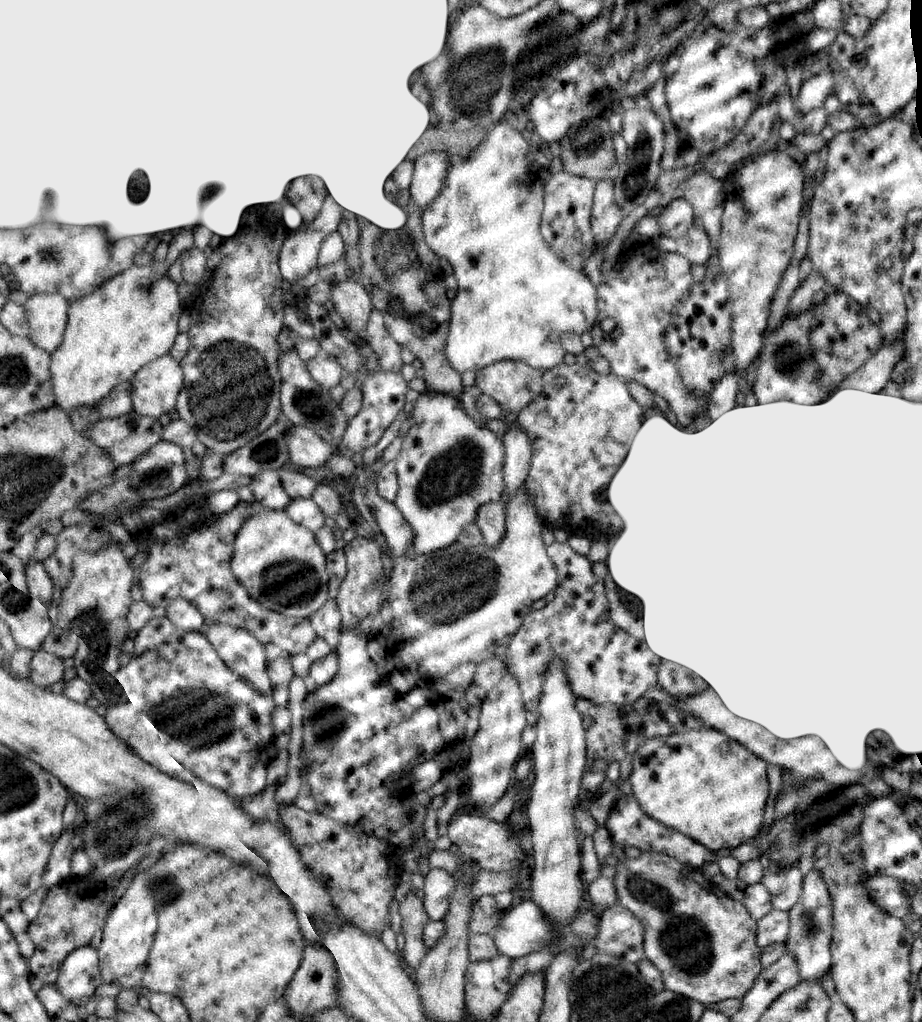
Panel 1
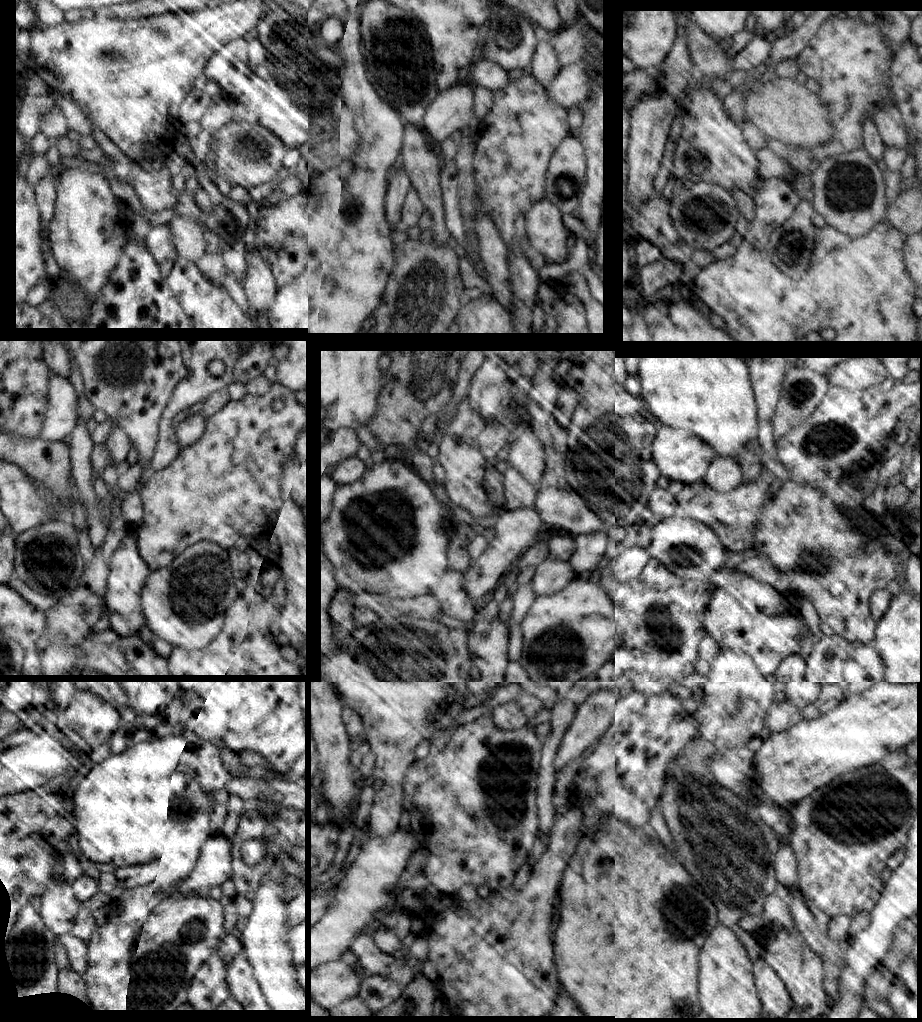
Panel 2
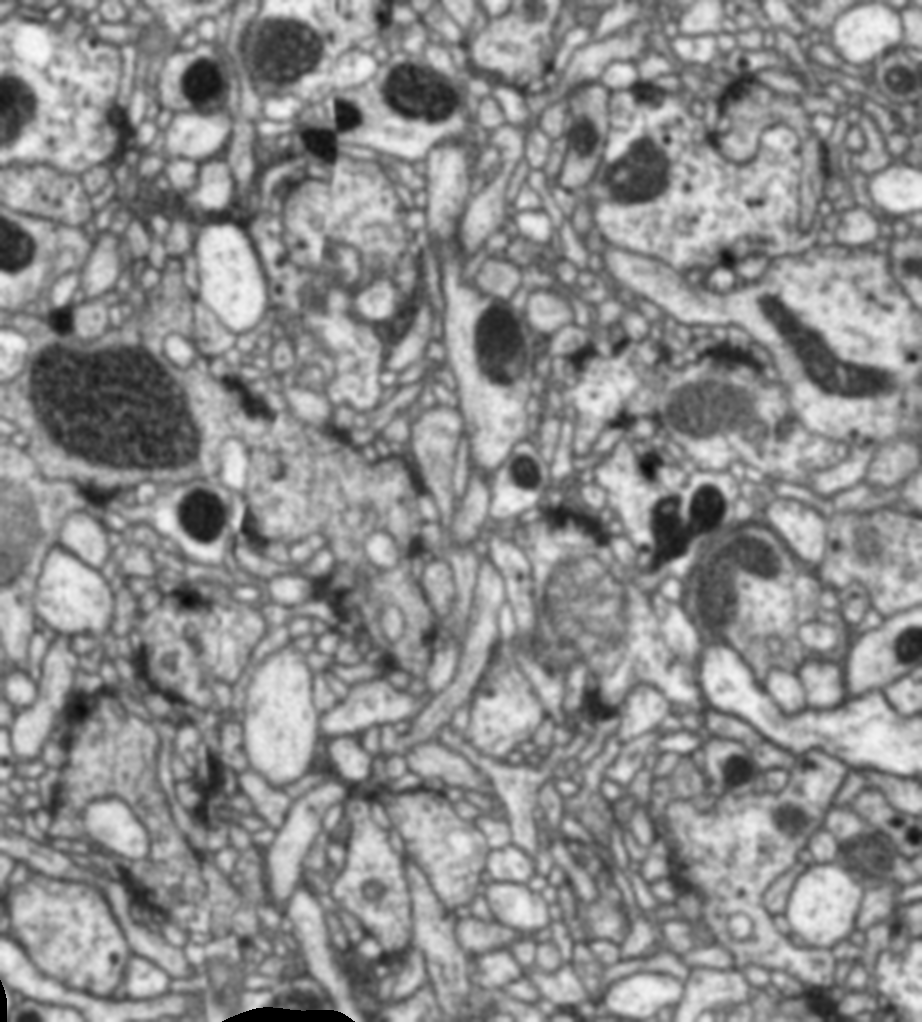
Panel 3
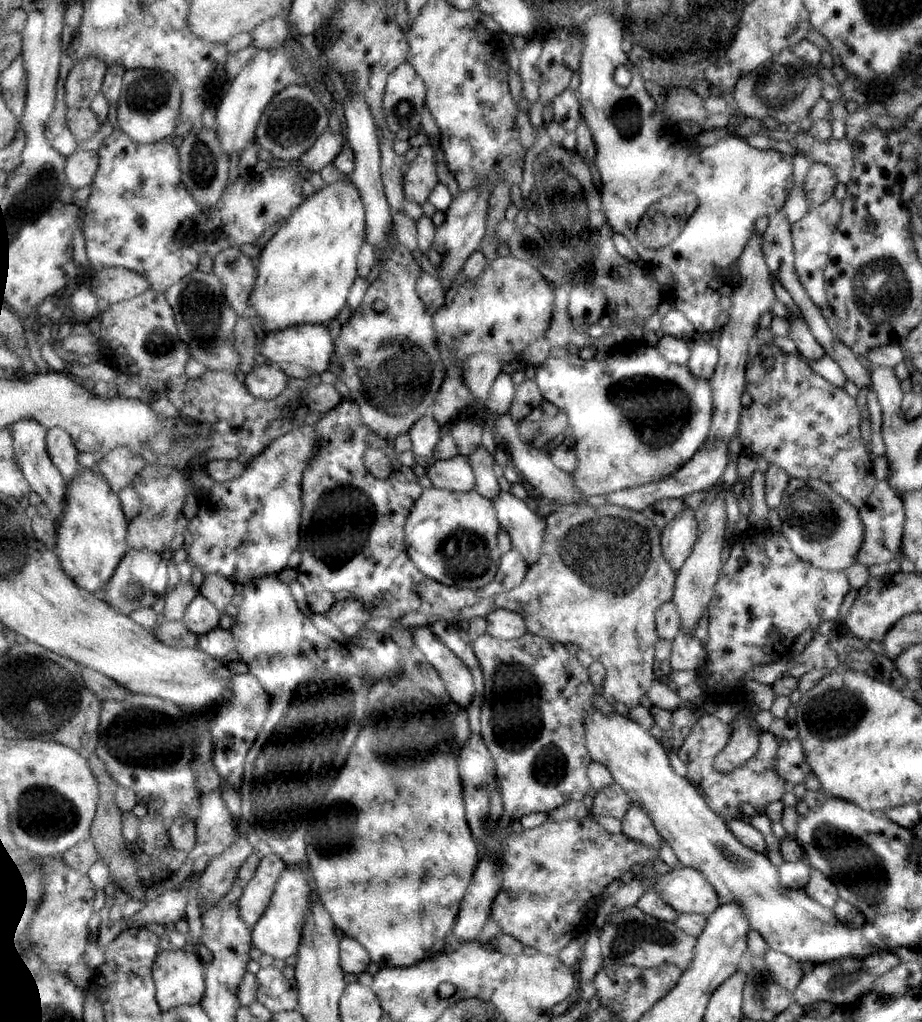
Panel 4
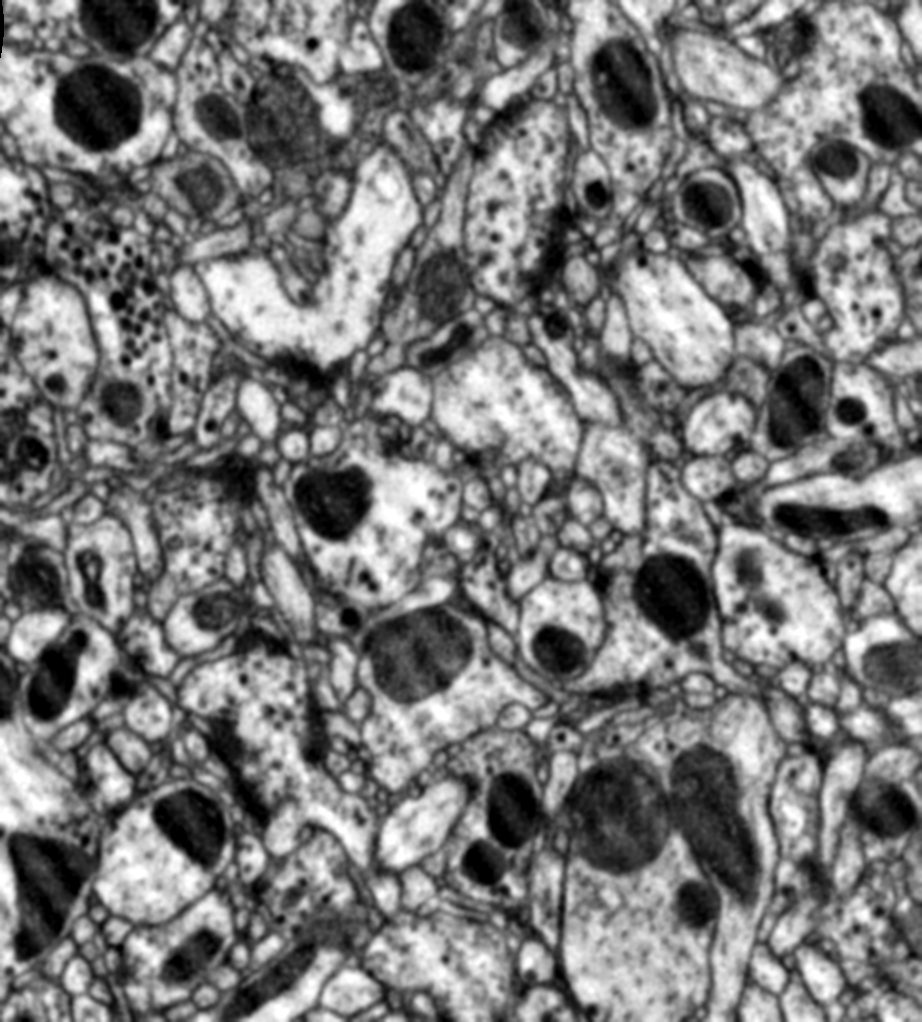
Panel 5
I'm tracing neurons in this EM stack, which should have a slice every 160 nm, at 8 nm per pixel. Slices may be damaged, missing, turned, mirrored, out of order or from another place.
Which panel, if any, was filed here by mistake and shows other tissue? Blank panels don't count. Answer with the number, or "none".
3

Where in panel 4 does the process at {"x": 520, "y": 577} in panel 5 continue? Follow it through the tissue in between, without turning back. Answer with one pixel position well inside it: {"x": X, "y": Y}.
{"x": 528, "y": 530}

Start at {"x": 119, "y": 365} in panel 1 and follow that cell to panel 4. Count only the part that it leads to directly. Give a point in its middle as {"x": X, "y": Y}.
{"x": 306, "y": 270}

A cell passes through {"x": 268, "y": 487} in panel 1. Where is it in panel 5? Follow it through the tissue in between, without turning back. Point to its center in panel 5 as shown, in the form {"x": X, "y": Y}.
{"x": 582, "y": 501}

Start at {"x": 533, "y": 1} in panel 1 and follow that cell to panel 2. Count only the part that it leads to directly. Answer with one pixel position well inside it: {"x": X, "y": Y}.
{"x": 325, "y": 3}

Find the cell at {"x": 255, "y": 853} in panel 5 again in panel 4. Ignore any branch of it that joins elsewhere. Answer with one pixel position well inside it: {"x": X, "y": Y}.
{"x": 790, "y": 762}

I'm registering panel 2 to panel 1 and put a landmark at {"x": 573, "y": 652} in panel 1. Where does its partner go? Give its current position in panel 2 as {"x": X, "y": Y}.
{"x": 255, "y": 692}

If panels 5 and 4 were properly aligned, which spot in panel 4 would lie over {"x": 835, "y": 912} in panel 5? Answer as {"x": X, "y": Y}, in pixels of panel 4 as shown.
{"x": 194, "y": 845}

